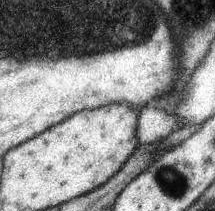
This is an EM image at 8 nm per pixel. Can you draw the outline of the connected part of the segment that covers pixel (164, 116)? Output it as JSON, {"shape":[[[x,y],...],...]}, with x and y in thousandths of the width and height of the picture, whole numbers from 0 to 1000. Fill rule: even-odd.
{"shape":[[[702,493],[656,512],[642,545],[642,602],[633,602],[633,659],[642,692],[707,687],[781,649],[828,616],[828,564],[795,536],[726,517]]]}

